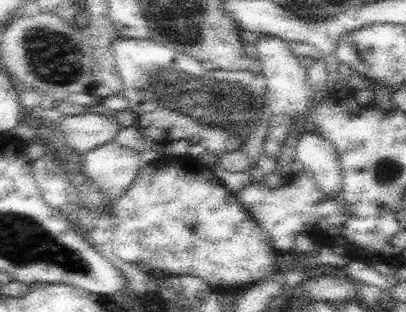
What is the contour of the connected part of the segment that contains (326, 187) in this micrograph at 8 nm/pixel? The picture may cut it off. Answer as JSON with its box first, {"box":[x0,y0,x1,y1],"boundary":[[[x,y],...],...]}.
{"box":[295,132,343,197],"boundary":[[[302,132],[298,137],[295,151],[296,160],[300,160],[303,164],[303,168],[311,173],[312,179],[319,187],[319,190],[325,197],[334,197],[343,186],[342,165],[340,165],[338,149],[336,149],[334,142],[324,139],[324,137],[316,134],[316,132]]]}

